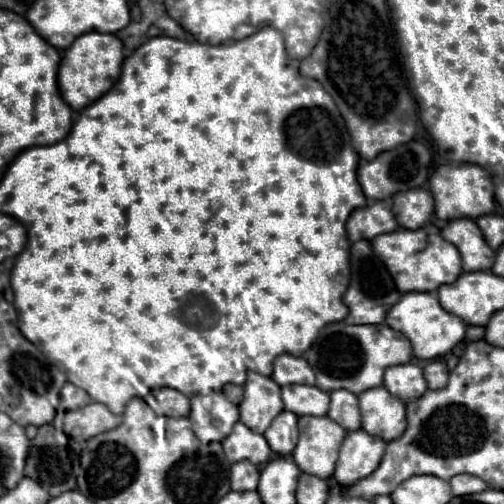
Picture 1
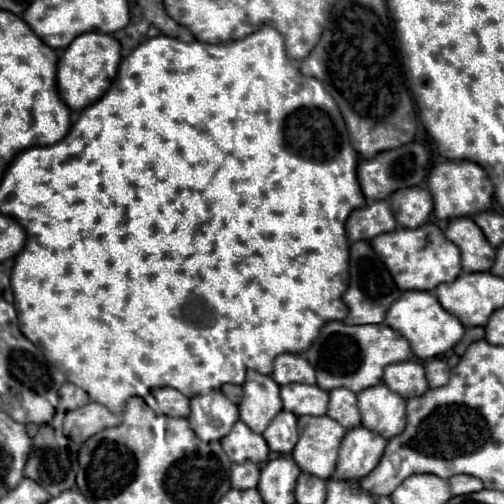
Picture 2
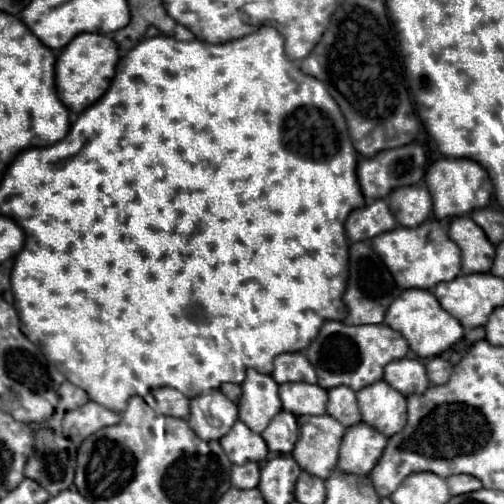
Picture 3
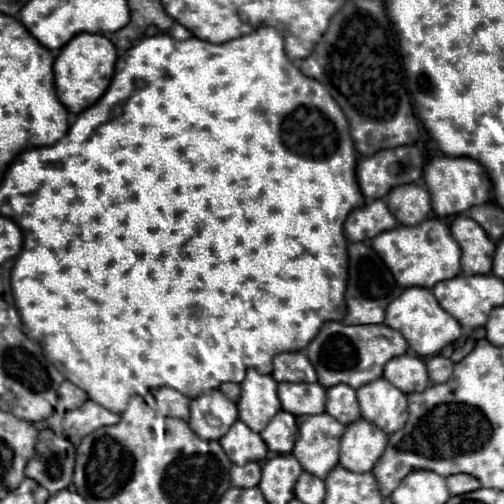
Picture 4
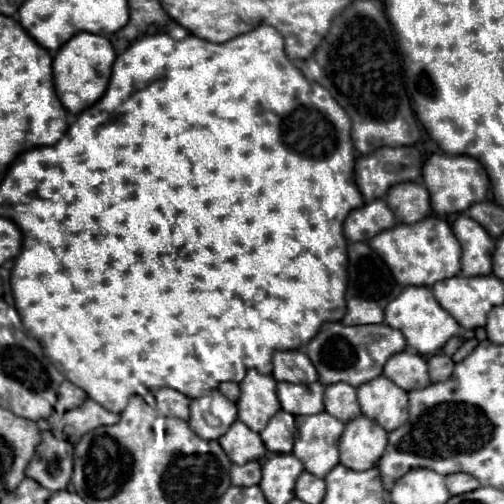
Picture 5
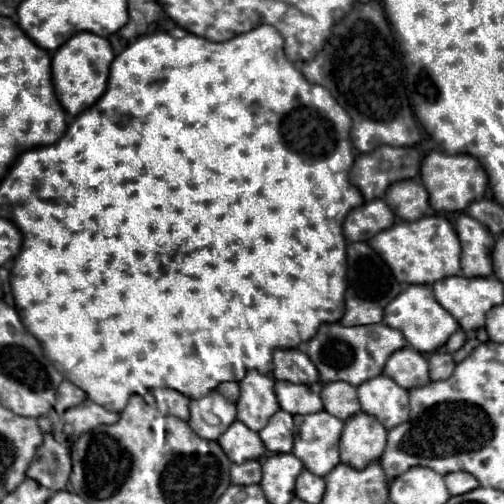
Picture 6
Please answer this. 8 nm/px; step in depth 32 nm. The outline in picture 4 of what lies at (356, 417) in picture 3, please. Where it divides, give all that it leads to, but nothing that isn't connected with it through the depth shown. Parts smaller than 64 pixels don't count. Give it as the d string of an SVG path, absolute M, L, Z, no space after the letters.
M336 384L326 388L326 412L340 420L342 424L350 424L360 418L360 406L356 400L356 390L348 384Z

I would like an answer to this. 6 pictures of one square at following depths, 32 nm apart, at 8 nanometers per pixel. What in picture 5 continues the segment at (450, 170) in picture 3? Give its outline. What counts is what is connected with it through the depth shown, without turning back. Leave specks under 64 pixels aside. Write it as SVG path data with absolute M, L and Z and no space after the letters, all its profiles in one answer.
M432 154L422 166L422 180L430 192L432 210L438 216L466 212L476 200L484 200L490 188L490 180L482 164L472 156L448 156L448 154Z

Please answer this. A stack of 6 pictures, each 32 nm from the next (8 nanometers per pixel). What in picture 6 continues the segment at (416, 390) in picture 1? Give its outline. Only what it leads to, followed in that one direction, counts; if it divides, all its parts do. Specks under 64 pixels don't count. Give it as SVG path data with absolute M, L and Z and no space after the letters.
M404 346L388 358L384 374L396 380L396 384L400 384L402 388L410 390L428 384L428 360L418 350Z

